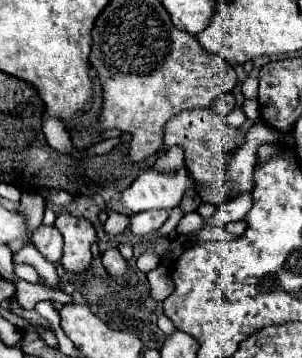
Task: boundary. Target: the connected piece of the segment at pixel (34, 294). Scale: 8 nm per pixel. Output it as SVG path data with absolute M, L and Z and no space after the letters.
M22 279L16 281L16 298L22 308L33 309L40 301L53 300L62 305L72 303L72 296L62 290L51 290L39 283L32 284Z

